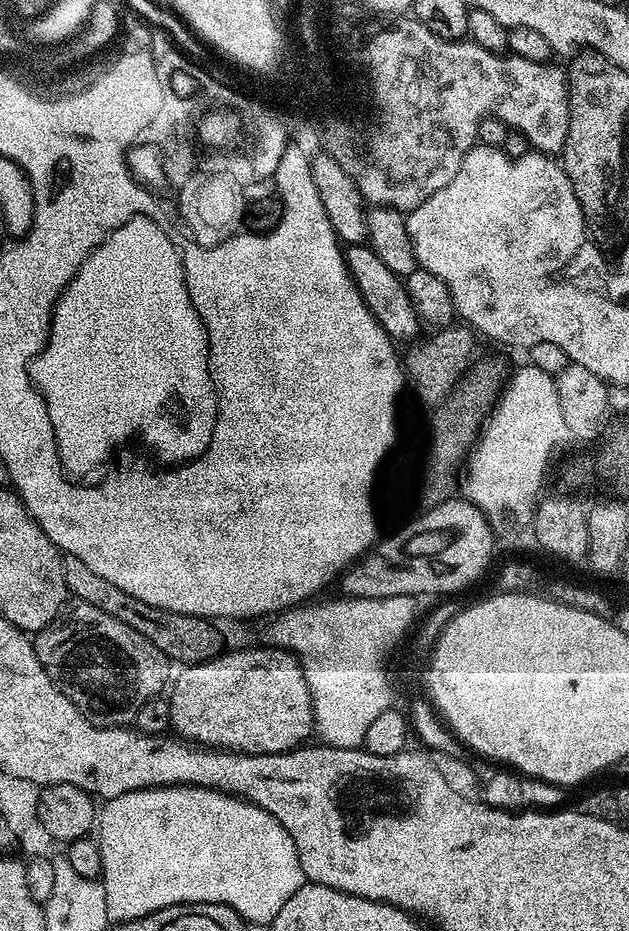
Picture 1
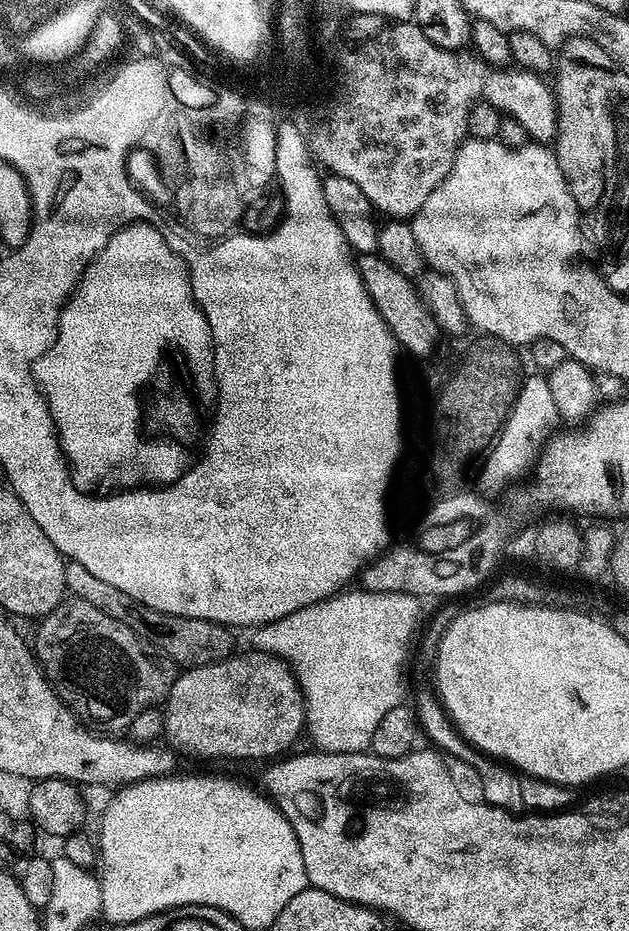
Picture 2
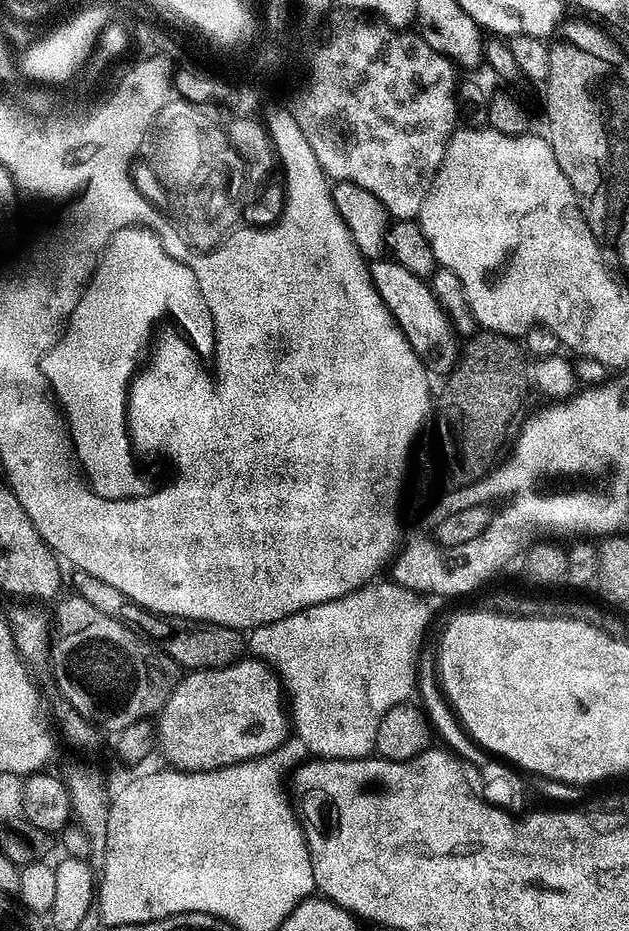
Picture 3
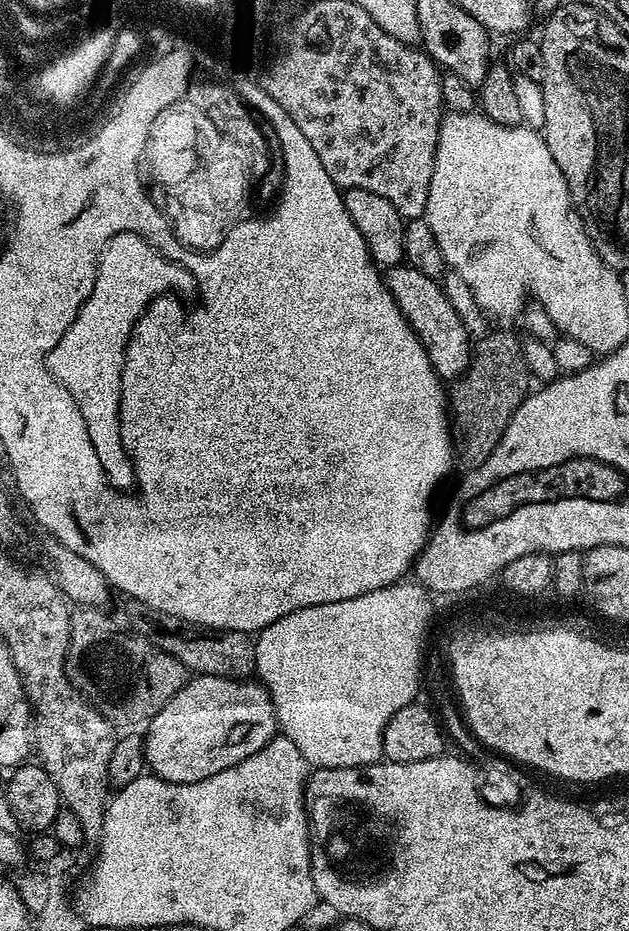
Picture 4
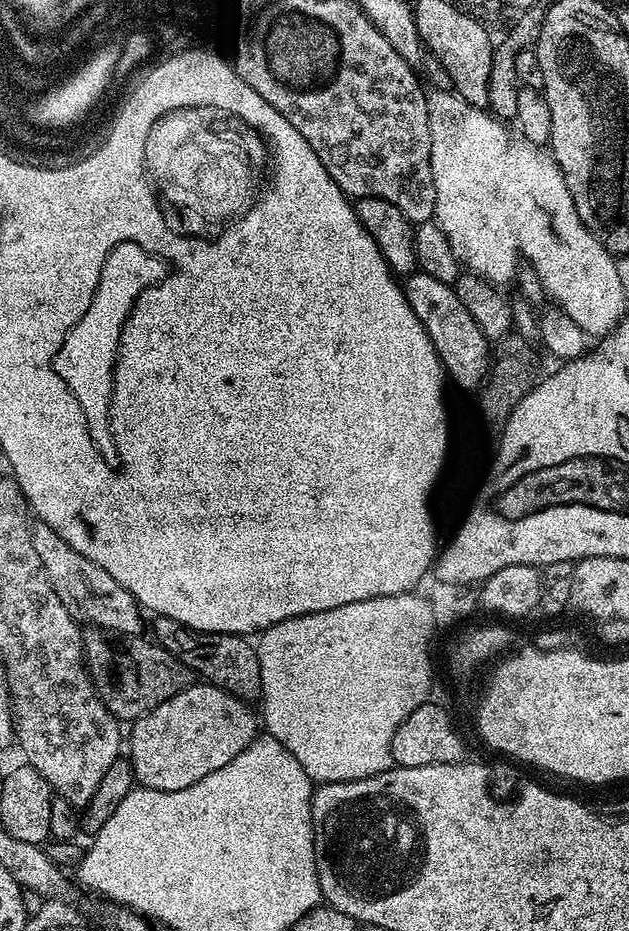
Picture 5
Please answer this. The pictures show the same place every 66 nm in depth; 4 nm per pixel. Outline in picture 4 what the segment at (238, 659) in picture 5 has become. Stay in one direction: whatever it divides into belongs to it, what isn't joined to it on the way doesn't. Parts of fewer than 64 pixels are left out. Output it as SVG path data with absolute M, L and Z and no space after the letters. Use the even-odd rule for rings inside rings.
M140 610L136 616L135 631L148 637L157 648L169 652L189 673L201 676L231 676L248 678L256 671L256 646L253 637L246 632L225 628L204 628L185 620L169 619L159 624L147 611Z

